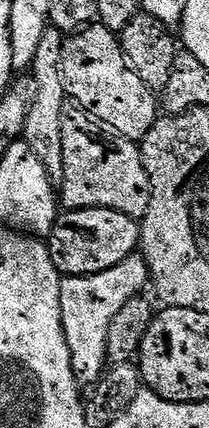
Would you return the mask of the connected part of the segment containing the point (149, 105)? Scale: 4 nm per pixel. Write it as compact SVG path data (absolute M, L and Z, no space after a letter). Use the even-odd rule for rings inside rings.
M93 23L69 36L63 42L63 74L67 92L71 100L76 100L81 110L87 111L95 120L101 121L109 129L118 131L122 136L129 137L131 141L140 143L148 133L155 128L158 114L158 97L148 84L132 70L128 64L128 57L124 53L121 38L109 31L102 23Z

